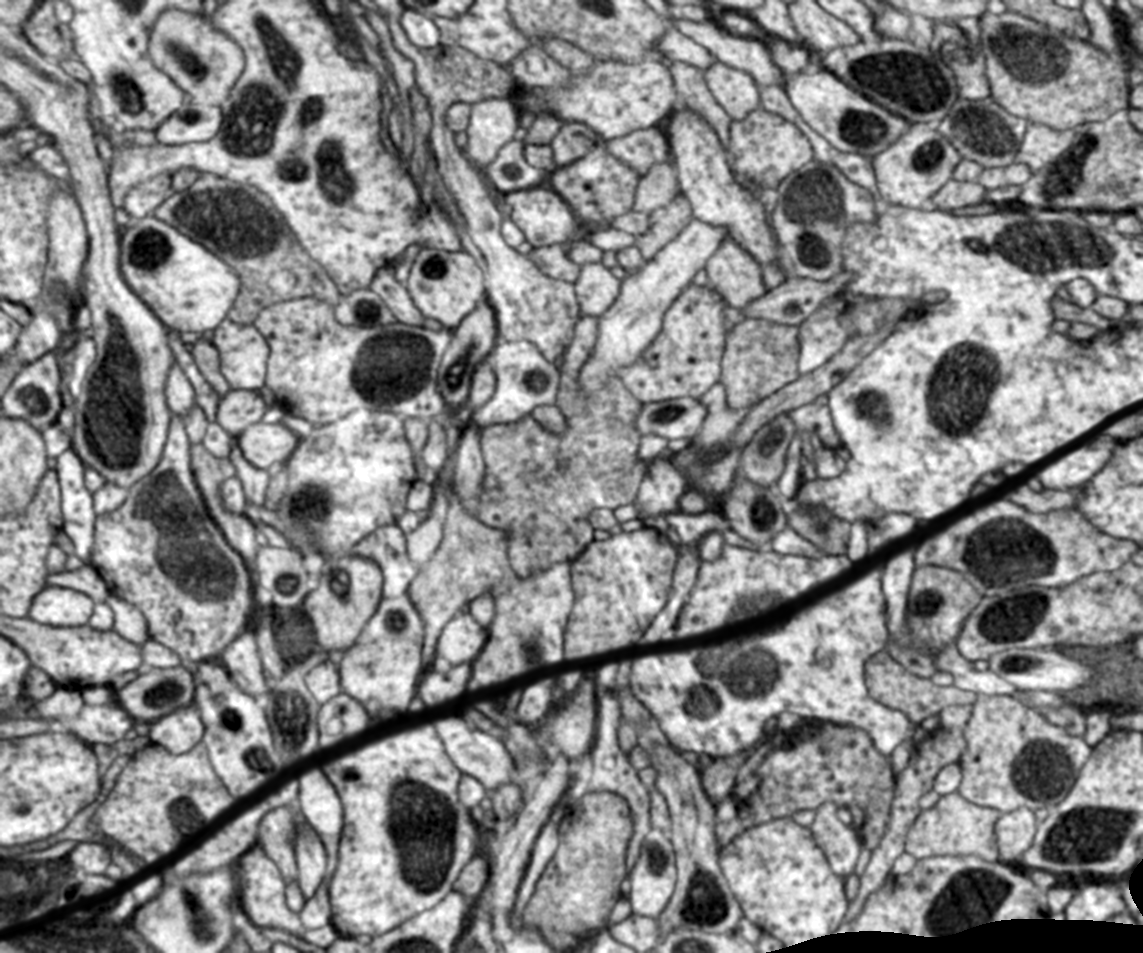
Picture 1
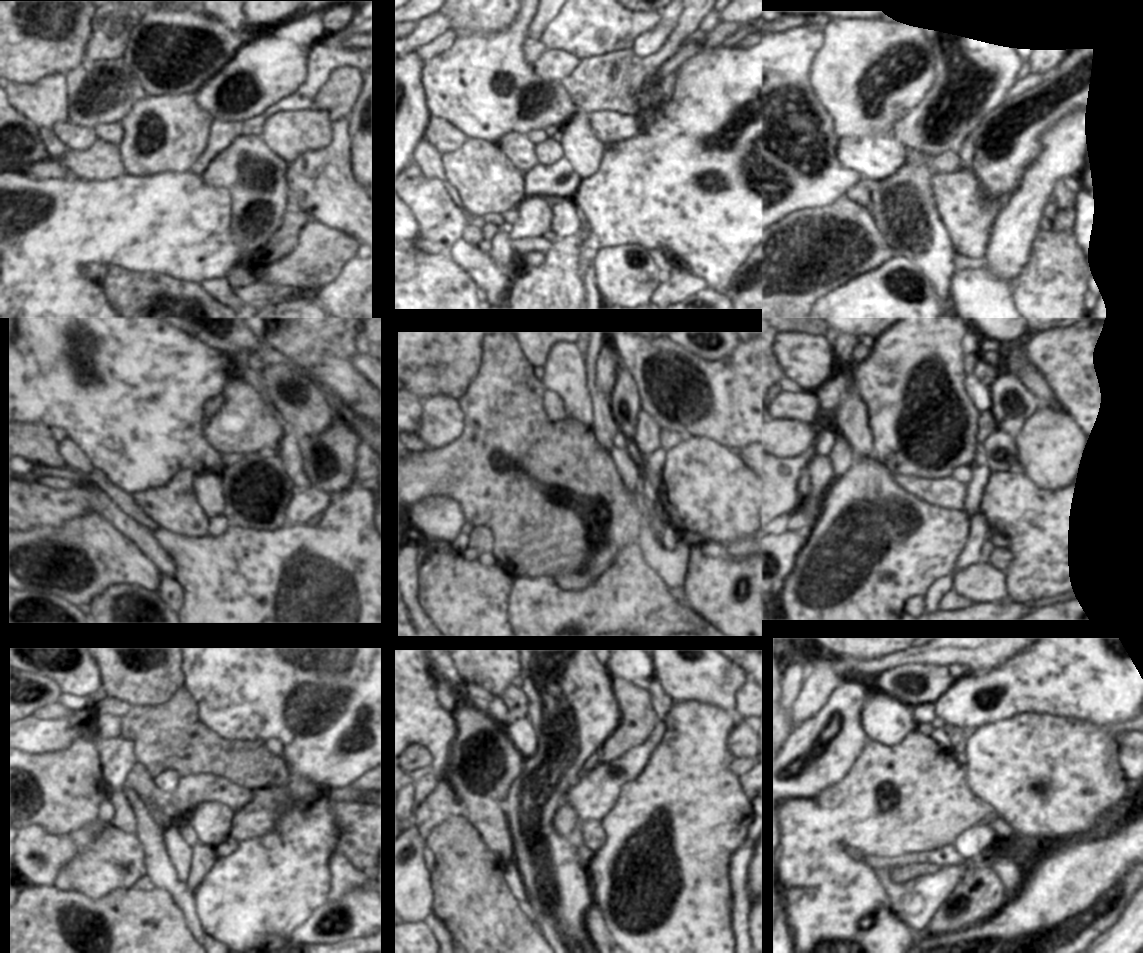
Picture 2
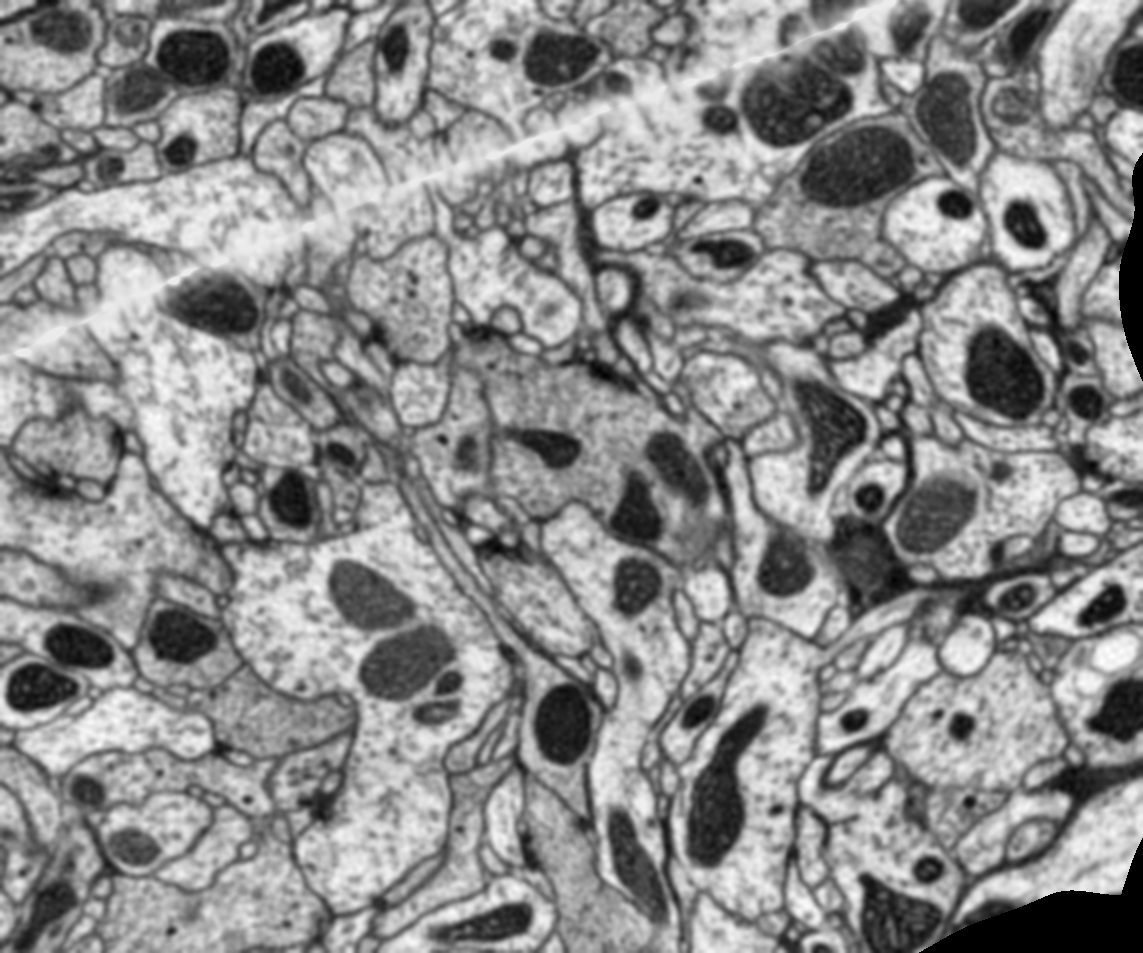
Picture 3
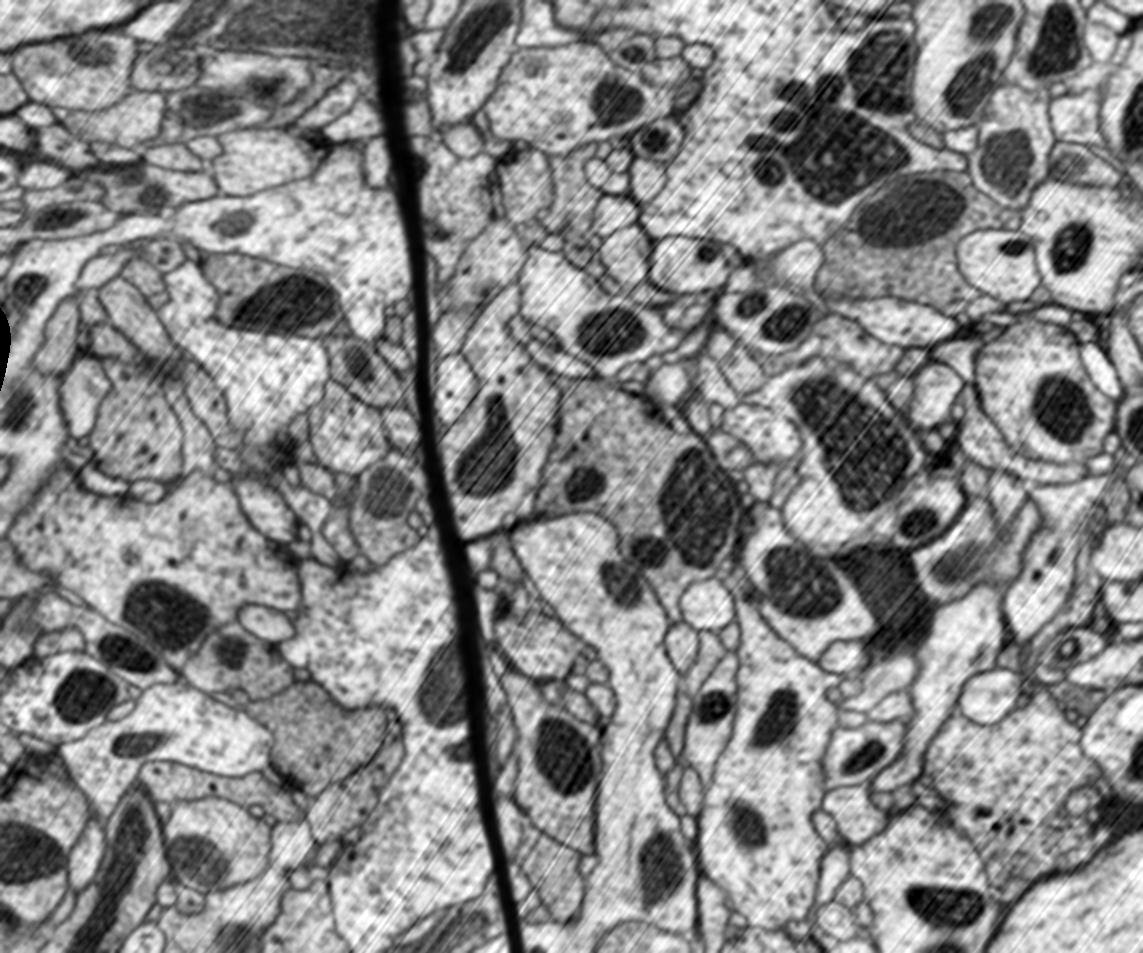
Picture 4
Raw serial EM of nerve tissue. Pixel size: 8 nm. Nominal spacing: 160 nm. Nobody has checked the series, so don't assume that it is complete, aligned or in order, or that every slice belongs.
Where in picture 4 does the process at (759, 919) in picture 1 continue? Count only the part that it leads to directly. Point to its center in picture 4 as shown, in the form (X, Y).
(435, 634)

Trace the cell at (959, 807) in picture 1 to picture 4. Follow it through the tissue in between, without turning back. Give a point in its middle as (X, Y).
(197, 941)

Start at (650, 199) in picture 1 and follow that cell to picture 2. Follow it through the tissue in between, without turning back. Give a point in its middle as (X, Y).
(430, 159)

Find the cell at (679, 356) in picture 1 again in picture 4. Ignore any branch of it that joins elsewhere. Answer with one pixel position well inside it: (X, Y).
(492, 262)

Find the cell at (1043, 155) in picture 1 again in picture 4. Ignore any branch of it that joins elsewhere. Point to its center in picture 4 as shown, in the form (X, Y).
(135, 120)

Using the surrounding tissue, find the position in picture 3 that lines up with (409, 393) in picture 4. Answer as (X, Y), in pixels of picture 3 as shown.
(334, 394)

